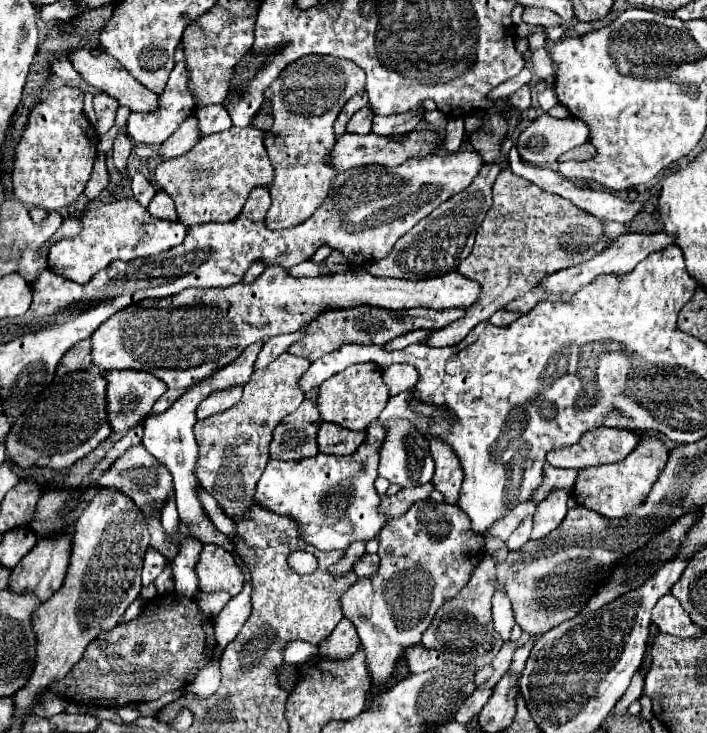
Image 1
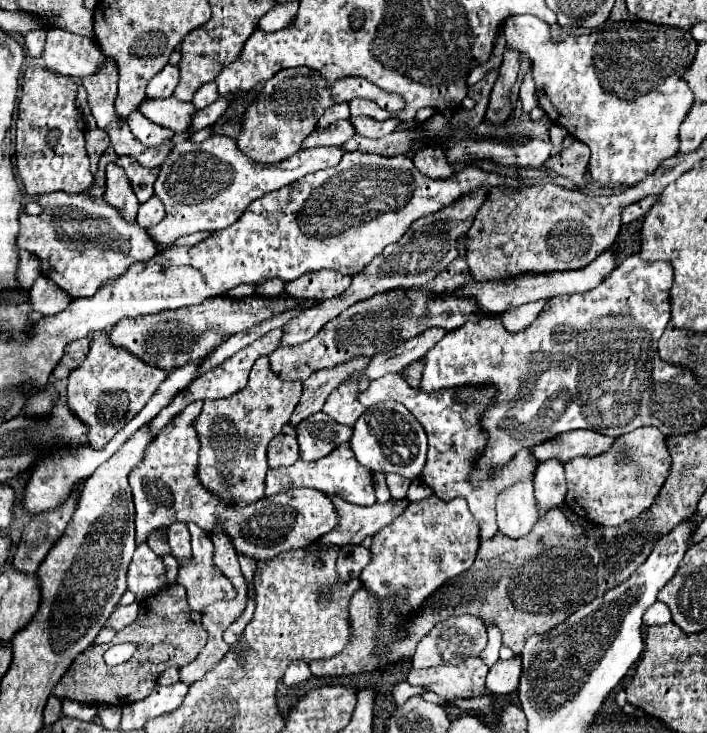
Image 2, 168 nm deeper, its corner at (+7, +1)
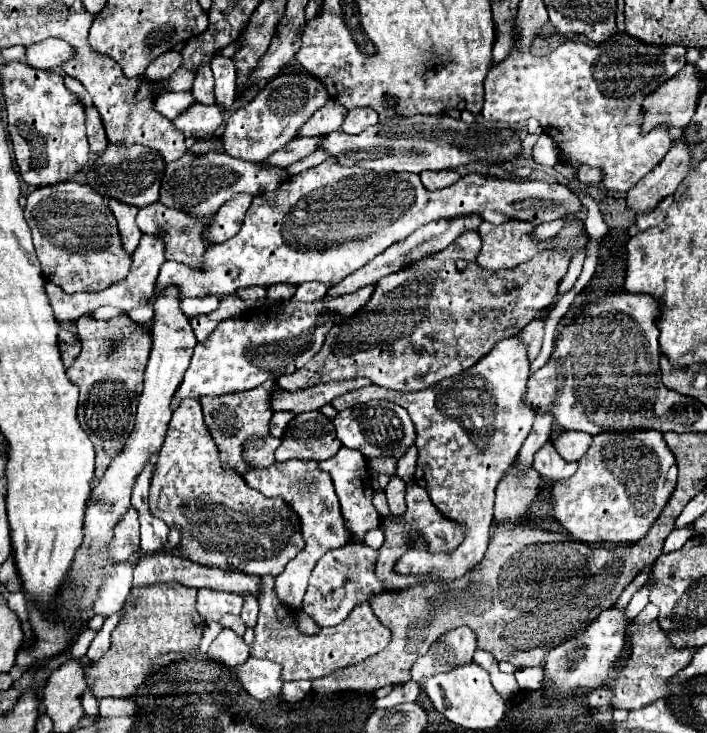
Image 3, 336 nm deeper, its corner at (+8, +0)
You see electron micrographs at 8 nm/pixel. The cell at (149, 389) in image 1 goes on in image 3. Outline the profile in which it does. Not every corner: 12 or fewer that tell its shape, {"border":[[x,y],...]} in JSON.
{"border":[[78,318],[66,374],[100,478],[134,428],[152,340]]}

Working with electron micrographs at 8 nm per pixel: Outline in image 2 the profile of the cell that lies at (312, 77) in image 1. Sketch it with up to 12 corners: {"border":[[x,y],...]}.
{"border":[[283,69],[243,113],[237,147],[259,163],[301,149],[327,107],[353,97],[385,111],[401,95],[359,77],[327,83]]}

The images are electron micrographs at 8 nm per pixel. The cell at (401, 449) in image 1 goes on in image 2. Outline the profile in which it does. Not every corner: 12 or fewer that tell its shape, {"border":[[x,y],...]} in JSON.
{"border":[[403,405],[355,421],[349,447],[375,473],[417,479],[427,435]]}

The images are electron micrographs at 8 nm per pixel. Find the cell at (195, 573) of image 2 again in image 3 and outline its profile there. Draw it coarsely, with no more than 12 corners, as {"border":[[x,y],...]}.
{"border":[[212,588],[198,590],[198,614],[206,622],[240,614],[242,598]]}

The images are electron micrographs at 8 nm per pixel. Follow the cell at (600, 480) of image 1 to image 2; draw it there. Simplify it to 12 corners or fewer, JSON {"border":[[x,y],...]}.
{"border":[[641,427],[565,463],[567,505],[595,525],[647,511],[669,475]]}

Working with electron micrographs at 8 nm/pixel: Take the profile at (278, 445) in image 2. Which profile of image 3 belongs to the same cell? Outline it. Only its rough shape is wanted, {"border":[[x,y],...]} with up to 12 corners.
{"border":[[272,436],[262,448],[250,452],[254,468],[270,468],[282,442]]}

